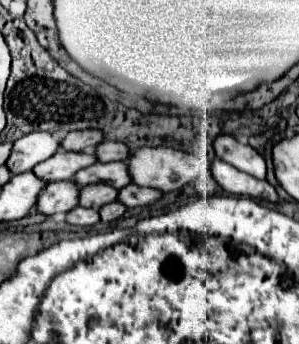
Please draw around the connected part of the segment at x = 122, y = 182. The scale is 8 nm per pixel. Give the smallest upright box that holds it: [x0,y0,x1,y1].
[74,162,130,190]

